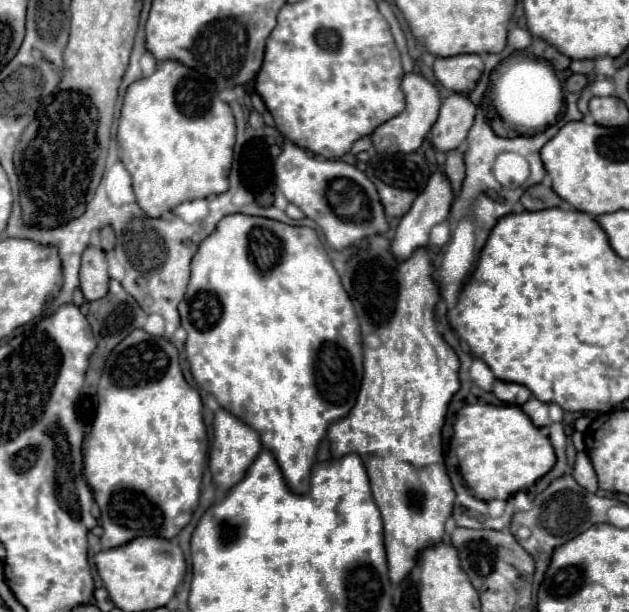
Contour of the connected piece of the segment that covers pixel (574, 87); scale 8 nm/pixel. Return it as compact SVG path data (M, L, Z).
M571 75L571 77L565 81L565 89L567 89L569 93L581 93L585 87L587 87L587 77L585 77L585 75Z

